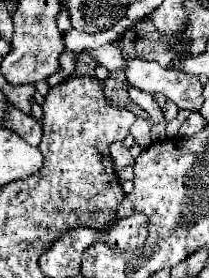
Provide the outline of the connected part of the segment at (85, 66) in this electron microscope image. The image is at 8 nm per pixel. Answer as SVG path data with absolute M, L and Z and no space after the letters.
M77 54L77 68L75 68L75 74L89 74L89 76L95 76L95 68L97 68L97 62L87 56L87 54Z

